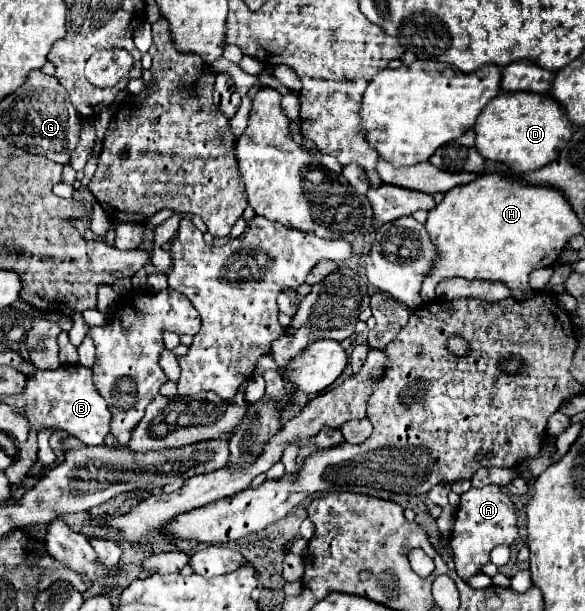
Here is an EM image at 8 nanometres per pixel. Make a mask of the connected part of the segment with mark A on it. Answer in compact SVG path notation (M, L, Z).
M498 486L470 488L460 496L460 504L456 508L454 530L450 536L450 546L454 552L456 572L462 580L472 578L480 572L482 566L490 562L490 552L496 546L512 546L518 538L518 508L510 500L510 496Z

